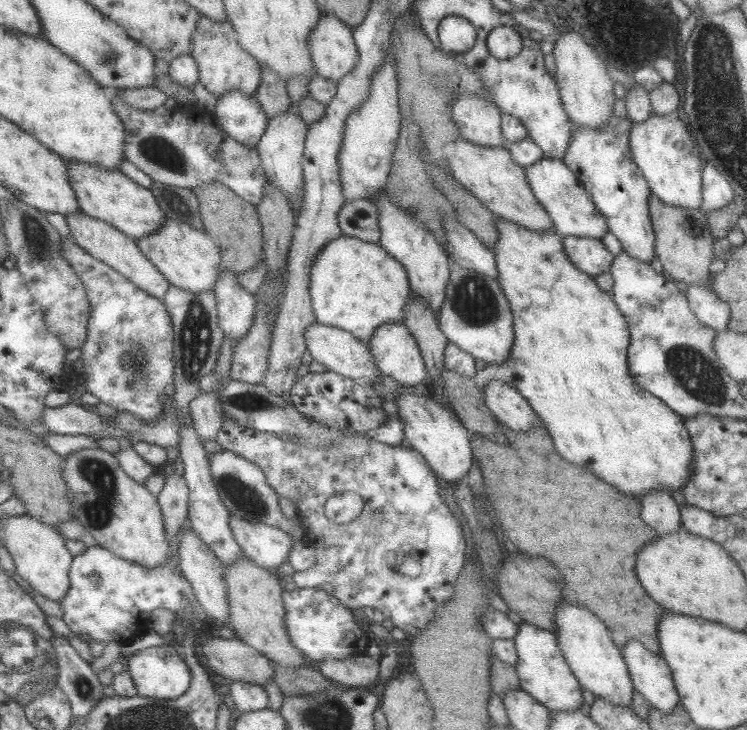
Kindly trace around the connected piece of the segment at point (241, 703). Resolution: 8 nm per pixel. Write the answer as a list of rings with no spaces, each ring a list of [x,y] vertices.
[[[248,680],[231,681],[230,683],[229,692],[237,708],[243,714],[248,714],[248,711],[270,709],[270,696],[264,686],[248,682]]]

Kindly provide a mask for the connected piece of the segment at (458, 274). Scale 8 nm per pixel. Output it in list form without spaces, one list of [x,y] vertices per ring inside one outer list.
[[[453,265],[449,283],[446,284],[445,303],[438,312],[437,321],[440,330],[449,342],[468,352],[487,365],[502,363],[510,356],[514,344],[514,319],[510,301],[495,278],[486,274]]]

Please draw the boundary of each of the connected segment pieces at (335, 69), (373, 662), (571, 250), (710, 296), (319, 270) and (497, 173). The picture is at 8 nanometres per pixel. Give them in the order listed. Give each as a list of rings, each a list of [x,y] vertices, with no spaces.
[[[324,12],[320,25],[310,36],[310,47],[316,71],[336,83],[350,76],[361,60],[355,30],[334,12]]]
[[[370,654],[353,658],[326,658],[312,661],[312,664],[328,678],[346,687],[366,688],[380,680],[380,660]]]
[[[563,236],[563,247],[572,264],[592,277],[609,272],[615,256],[598,238]]]
[[[683,285],[683,289],[690,309],[694,311],[702,324],[713,328],[715,331],[728,329],[730,307],[711,290],[709,285]]]
[[[344,235],[332,240],[324,252],[314,262],[312,292],[314,310],[320,324],[343,328],[353,332],[358,338],[370,342],[384,324],[400,322],[405,319],[405,307],[409,297],[414,294],[409,281],[408,269],[397,258],[390,256],[386,248],[378,242],[362,240],[355,236]]]
[[[460,138],[454,144],[454,154],[449,158],[452,176],[478,197],[478,200],[481,200],[488,210],[528,230],[536,232],[554,230],[554,223],[550,215],[532,192],[532,187],[526,179],[525,169],[514,162],[507,147],[488,148],[482,144],[471,143],[464,138]]]

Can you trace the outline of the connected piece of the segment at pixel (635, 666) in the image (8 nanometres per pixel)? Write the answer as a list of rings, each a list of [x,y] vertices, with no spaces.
[[[635,639],[621,651],[635,690],[646,697],[652,707],[664,713],[672,712],[681,698],[663,654],[646,649]]]

